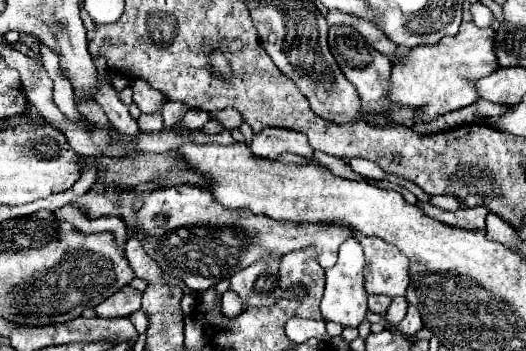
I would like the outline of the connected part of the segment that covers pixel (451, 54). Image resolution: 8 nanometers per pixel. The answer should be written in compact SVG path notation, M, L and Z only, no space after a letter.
M472 21L462 23L458 35L442 37L436 45L418 45L392 65L392 87L388 99L394 105L414 109L414 121L428 123L440 115L472 105L478 99L474 83L500 65L494 55L494 31L490 27L480 29Z

